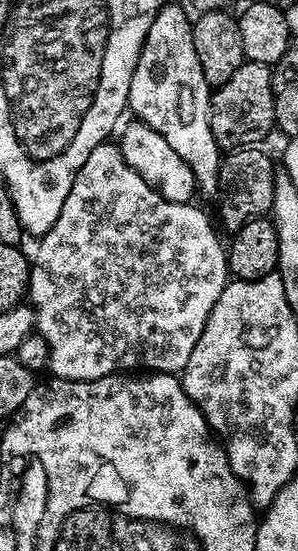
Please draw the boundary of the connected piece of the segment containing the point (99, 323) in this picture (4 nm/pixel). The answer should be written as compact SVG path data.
M103 143L98 145L84 159L84 167L74 176L72 191L68 191L68 199L64 199L64 207L60 207L60 219L37 242L38 254L32 257L30 267L30 283L28 301L34 308L37 321L36 331L48 343L50 348L49 372L59 381L91 381L101 377L113 377L127 371L149 371L151 373L181 374L188 359L192 355L192 347L196 347L196 339L204 331L204 323L208 323L208 315L212 315L212 307L216 307L216 299L220 299L220 291L224 291L228 280L228 249L214 231L215 222L194 203L172 203L164 199L128 163L124 163L124 155L117 144Z

